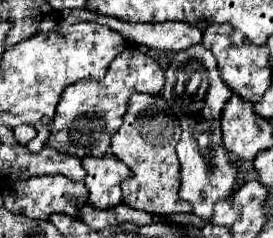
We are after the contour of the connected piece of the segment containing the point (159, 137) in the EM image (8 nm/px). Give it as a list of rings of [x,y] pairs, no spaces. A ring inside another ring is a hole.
[[[131,97],[127,117],[123,119],[119,133],[111,139],[111,153],[133,171],[133,177],[123,181],[121,185],[123,203],[127,207],[157,215],[173,215],[173,191],[179,191],[181,187],[181,165],[175,153],[179,135],[179,119],[175,117],[175,113],[171,113],[163,97]]]

